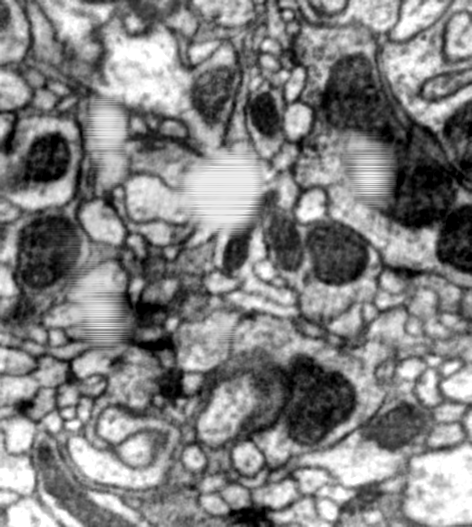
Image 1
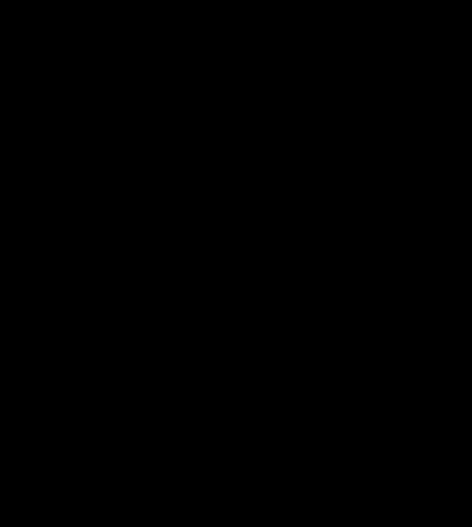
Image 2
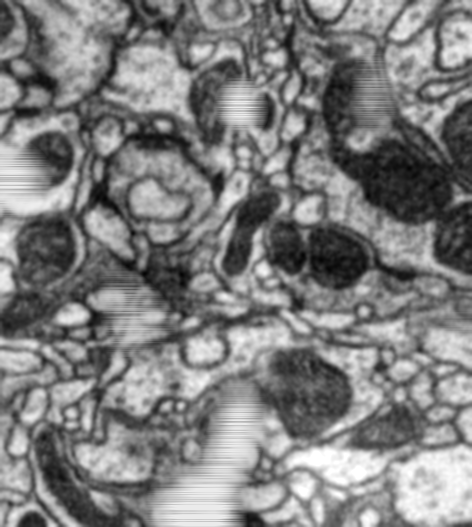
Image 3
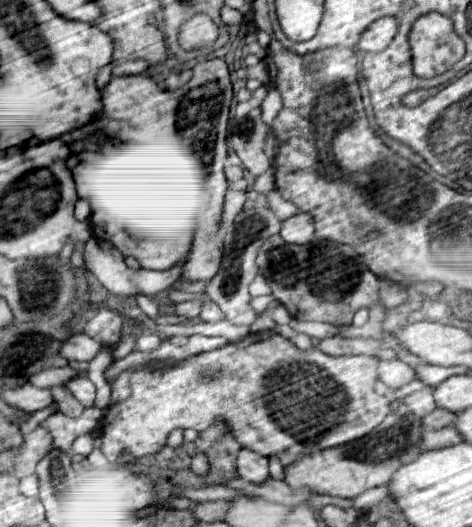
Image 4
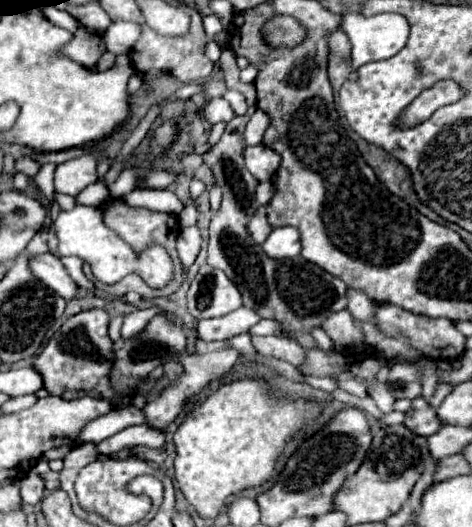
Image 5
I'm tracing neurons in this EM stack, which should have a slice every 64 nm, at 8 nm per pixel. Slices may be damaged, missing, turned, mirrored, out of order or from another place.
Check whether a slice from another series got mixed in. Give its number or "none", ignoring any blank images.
none

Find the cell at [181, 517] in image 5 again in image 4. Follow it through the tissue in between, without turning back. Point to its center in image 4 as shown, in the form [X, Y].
[200, 466]

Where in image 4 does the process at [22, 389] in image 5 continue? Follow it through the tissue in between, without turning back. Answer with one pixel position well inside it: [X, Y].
[79, 347]

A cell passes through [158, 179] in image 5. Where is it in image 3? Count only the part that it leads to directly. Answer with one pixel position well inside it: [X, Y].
[165, 127]

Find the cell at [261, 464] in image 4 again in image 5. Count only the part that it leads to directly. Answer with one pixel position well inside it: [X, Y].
[244, 513]

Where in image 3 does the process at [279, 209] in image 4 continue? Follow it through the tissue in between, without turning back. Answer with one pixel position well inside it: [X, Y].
[282, 180]

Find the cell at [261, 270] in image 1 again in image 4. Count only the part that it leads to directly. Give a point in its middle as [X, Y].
[259, 288]

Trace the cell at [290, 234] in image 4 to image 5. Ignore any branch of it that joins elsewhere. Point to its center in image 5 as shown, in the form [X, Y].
[284, 242]

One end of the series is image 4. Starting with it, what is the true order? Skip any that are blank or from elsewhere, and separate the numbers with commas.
4, 3, 1, 5

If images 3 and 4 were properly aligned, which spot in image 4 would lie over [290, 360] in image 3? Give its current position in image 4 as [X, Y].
[294, 375]

